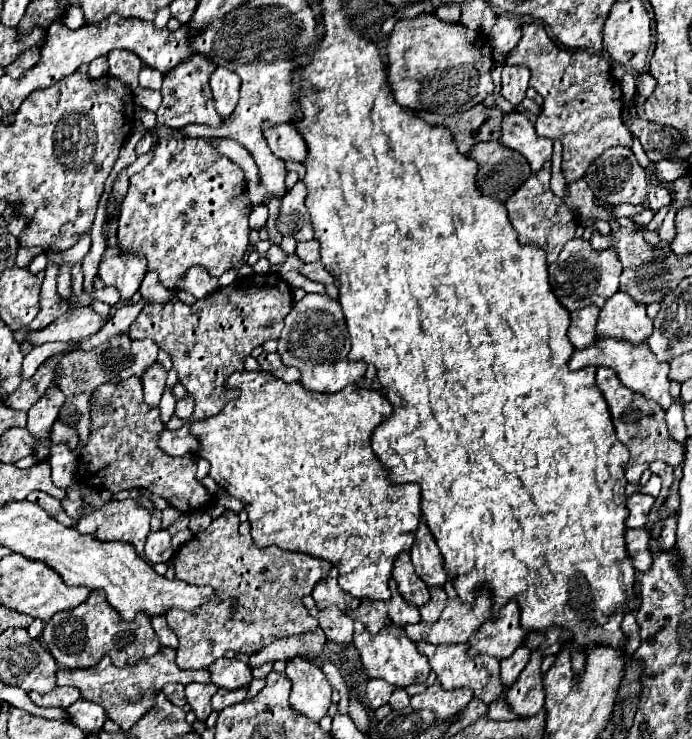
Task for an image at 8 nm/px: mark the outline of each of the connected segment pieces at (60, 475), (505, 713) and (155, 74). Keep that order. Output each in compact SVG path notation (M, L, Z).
M60 442L60 444L52 444L50 450L50 466L52 466L52 482L56 486L62 488L70 488L76 480L76 472L78 472L78 458L74 456L74 452L70 450L68 444Z
M502 694L500 700L496 700L494 704L488 706L488 712L486 712L485 717L492 720L514 720L516 714L510 712L510 708L508 708L506 702L504 702L504 694Z
M144 66L140 70L140 86L142 88L152 88L152 90L160 90L164 80L164 74L160 74L158 70L152 70L150 66Z

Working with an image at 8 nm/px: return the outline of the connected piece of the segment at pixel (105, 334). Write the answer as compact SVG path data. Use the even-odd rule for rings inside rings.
M141 300L135 304L124 304L124 306L116 308L116 310L114 310L114 316L112 316L112 320L110 320L108 324L104 324L104 326L102 326L96 334L92 334L90 338L80 340L80 344L82 344L80 348L82 348L82 350L96 348L96 346L100 346L102 342L110 340L112 336L118 336L118 334L126 332L126 330L130 328L130 324L136 320L136 316L140 314L140 310L144 308L145 303L147 302Z

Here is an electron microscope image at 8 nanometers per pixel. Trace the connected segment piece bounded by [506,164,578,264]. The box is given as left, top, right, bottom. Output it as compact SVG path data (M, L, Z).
M544 164L544 168L536 174L532 174L506 202L506 210L508 210L508 218L510 224L514 226L514 230L518 232L518 240L522 246L526 244L538 244L548 258L548 264L552 264L560 250L564 248L564 244L568 240L574 238L574 232L578 228L578 218L576 214L572 214L558 196L552 194L550 190L550 164Z

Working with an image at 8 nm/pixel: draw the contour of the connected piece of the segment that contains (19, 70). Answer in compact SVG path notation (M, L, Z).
M40 46L22 52L20 56L5 68L5 74L11 75L12 78L20 77L27 69L36 64L36 60L40 58Z

